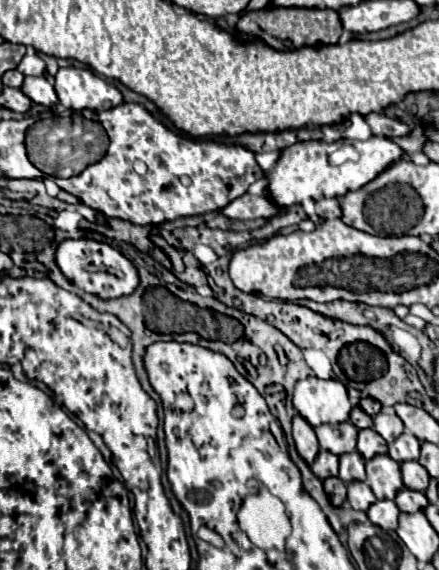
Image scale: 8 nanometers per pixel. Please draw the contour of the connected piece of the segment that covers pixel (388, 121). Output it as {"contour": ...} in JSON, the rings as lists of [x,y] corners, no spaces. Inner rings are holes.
{"contour":[[[372,112],[372,114],[368,114],[364,120],[370,124],[370,128],[372,128],[372,132],[374,132],[376,136],[392,138],[392,136],[408,136],[408,134],[410,134],[410,130],[408,130],[406,124],[394,122],[392,118],[386,118],[384,114]]]}

